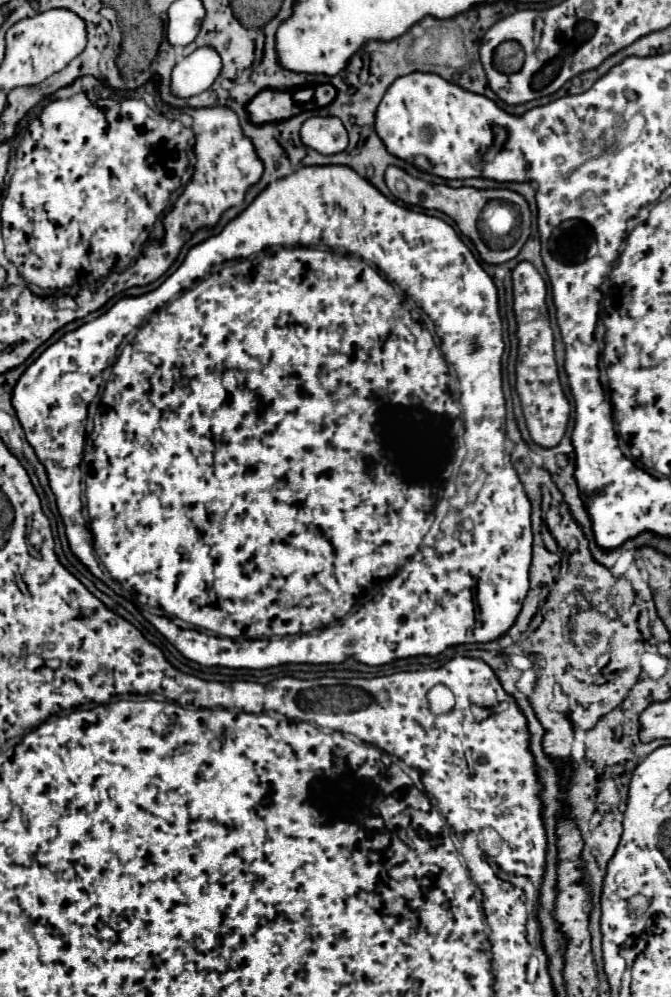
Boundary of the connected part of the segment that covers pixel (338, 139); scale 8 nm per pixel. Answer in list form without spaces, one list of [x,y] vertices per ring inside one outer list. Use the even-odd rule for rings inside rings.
[[[311,117],[301,125],[301,141],[309,149],[333,155],[347,147],[347,131],[337,117]]]

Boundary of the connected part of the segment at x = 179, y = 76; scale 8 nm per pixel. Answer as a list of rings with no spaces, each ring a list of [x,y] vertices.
[[[201,47],[181,59],[171,71],[171,93],[181,99],[195,97],[211,87],[211,83],[221,73],[221,59],[219,55],[209,49]]]

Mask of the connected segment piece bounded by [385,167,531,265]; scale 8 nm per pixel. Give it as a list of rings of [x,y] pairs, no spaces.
[[[389,167],[389,169],[385,171],[385,183],[387,183],[389,191],[391,191],[397,199],[401,199],[403,203],[407,203],[407,205],[419,205],[419,207],[425,207],[425,209],[437,209],[437,211],[449,215],[449,217],[457,223],[459,231],[461,231],[463,235],[467,235],[467,237],[475,243],[475,247],[477,247],[477,251],[479,251],[479,257],[481,257],[485,263],[499,265],[499,263],[505,263],[505,261],[513,259],[513,257],[517,255],[517,253],[497,253],[497,251],[491,251],[491,249],[481,241],[481,237],[479,237],[479,233],[477,233],[477,219],[479,219],[481,209],[483,209],[489,201],[501,199],[501,201],[509,201],[509,203],[517,205],[517,207],[521,209],[523,221],[529,223],[529,217],[531,217],[531,215],[529,215],[529,205],[527,205],[527,201],[525,201],[521,195],[517,195],[517,193],[513,193],[513,191],[507,191],[507,189],[479,191],[479,189],[473,189],[473,187],[451,189],[451,187],[447,187],[447,185],[433,185],[433,183],[425,183],[425,181],[421,181],[421,179],[417,179],[417,177],[411,177],[409,173],[405,173],[405,171],[399,169],[399,167]]]

